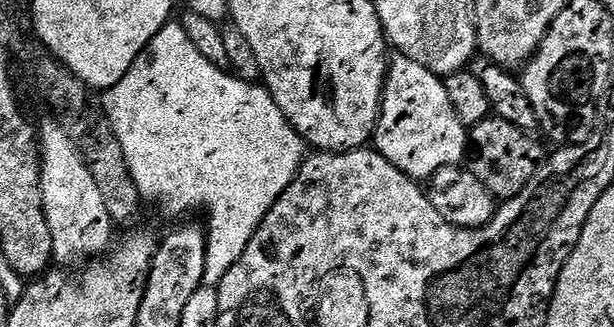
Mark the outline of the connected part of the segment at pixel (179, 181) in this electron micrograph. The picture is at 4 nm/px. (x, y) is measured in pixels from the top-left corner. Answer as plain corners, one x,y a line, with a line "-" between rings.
173,21
169,23
165,37
157,38
149,45
145,45
145,49
137,57
137,61
133,61
129,73
125,73
125,77
121,77
121,81
117,81
115,87
102,92
101,111
102,114
111,111
111,116
107,120
110,126
115,123
115,126
112,127
114,134
119,131
116,137
121,145
121,153
125,157
127,168
137,185
140,196
146,202
148,199
149,202
156,203
167,215
187,215
190,211
207,210
207,223
205,222
207,262
202,268
201,279
204,284
211,285
216,280
223,279
225,273
229,273
229,269
239,260
241,253
245,253
249,241
260,224
263,223
263,219
269,214
271,207
280,199
281,193
285,193
285,189
295,180
295,175
307,155
307,143
295,132
295,128
291,126
291,122
287,120
285,113
281,113
281,109
273,101
273,97
267,92
266,87
262,85
254,87
243,77
239,82
231,83
232,72
227,69
223,69
219,75
195,75
195,71
199,71
199,67
179,67
179,63
203,63
205,58
197,49
197,45
193,45
193,41
185,33
182,22

